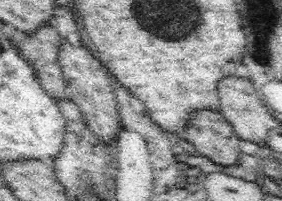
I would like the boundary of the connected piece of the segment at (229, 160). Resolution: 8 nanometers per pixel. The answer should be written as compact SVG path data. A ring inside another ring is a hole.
M218 110L195 111L187 125L186 141L217 165L240 164L239 137Z

